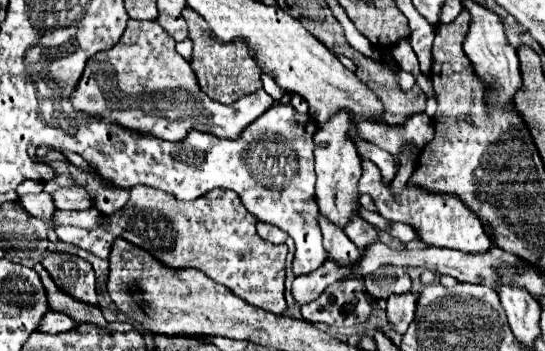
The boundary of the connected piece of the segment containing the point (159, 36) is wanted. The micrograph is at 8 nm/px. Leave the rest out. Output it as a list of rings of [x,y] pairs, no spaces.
[[[128,20],[120,42],[108,52],[98,52],[88,60],[70,94],[72,106],[106,124],[120,124],[156,138],[182,142],[190,130],[238,140],[250,122],[260,118],[274,104],[264,90],[228,106],[210,100],[198,86],[192,64],[176,54],[174,46],[176,42],[158,22]]]

